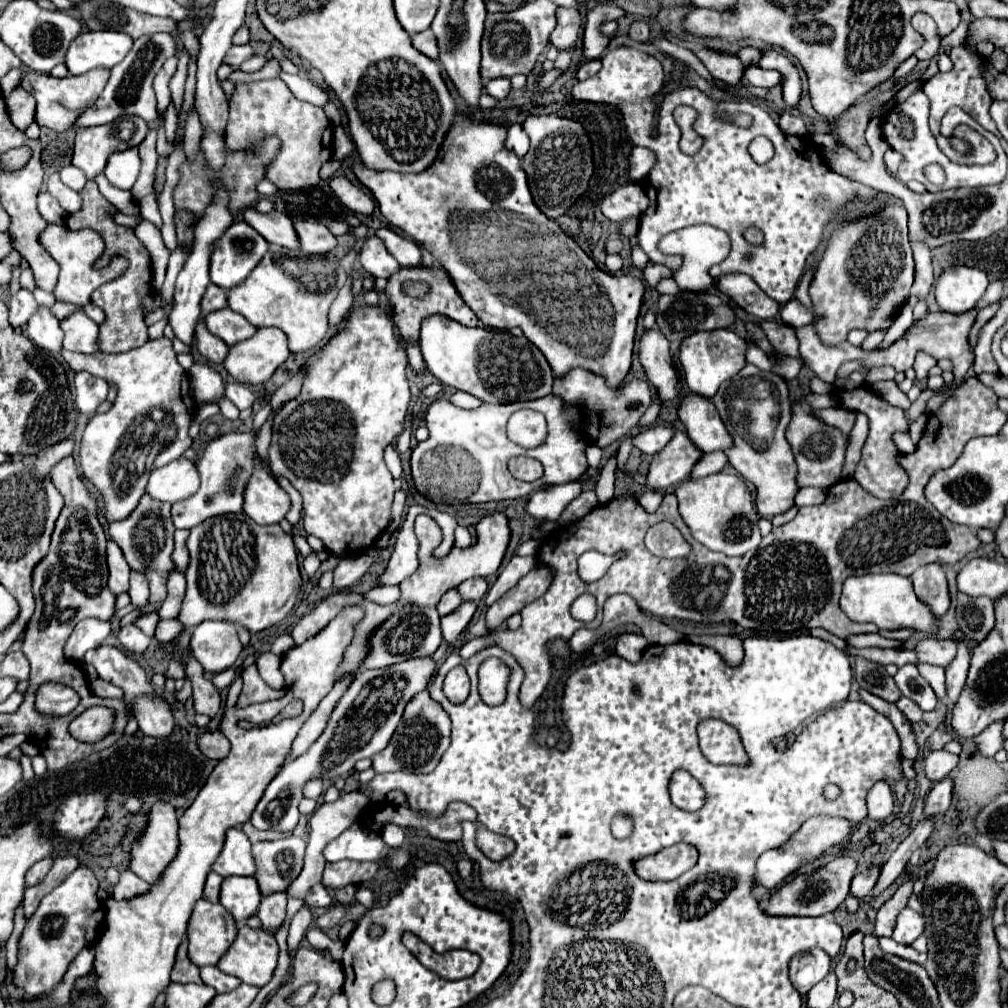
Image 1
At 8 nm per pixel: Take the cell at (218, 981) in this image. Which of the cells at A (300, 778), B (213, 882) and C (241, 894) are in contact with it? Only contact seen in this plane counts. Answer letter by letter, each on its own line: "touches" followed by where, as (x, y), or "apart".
A: apart
B: apart
C: apart

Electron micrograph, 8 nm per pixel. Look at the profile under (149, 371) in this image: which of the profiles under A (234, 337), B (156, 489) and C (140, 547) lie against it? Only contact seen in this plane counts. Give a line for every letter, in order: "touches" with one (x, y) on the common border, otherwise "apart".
A: apart
B: touches (159, 467)
C: touches (131, 512)

